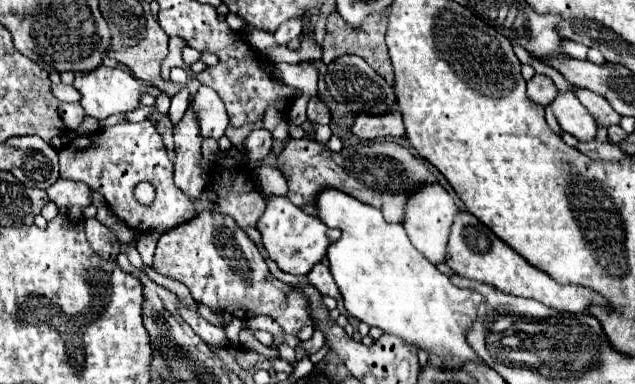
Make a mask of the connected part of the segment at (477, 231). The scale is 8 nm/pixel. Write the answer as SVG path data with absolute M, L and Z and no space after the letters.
M461 212L455 218L455 224L451 228L449 244L447 244L447 264L451 270L463 278L485 282L495 286L497 290L513 296L533 298L537 302L543 302L549 308L563 310L563 312L587 312L593 306L599 308L611 308L599 292L575 284L559 284L555 282L547 272L539 270L537 266L529 264L521 254L517 254L511 246L507 246L501 238L497 238L485 224L481 224L473 214Z

